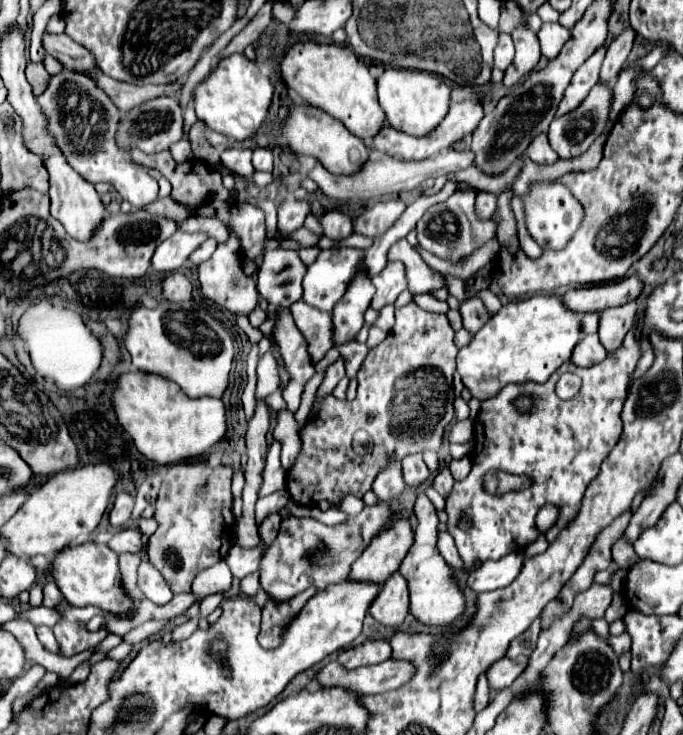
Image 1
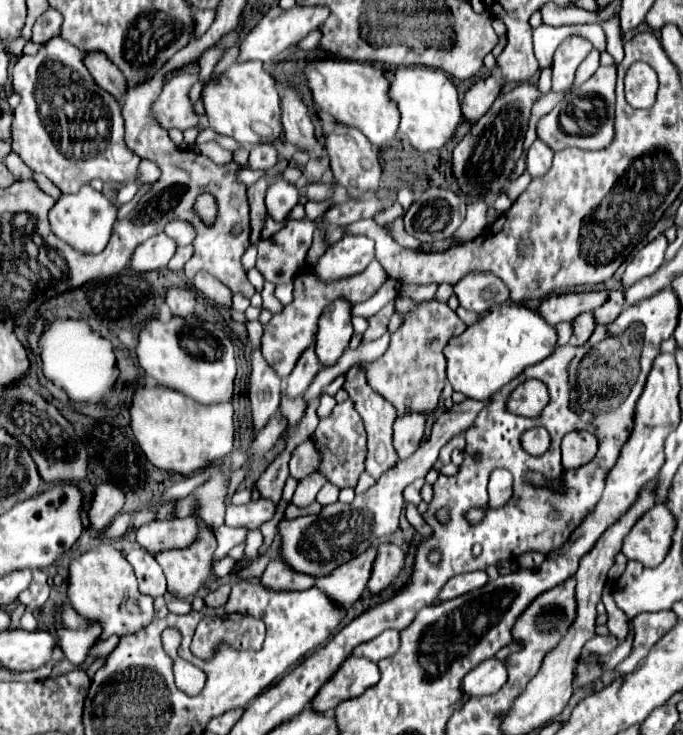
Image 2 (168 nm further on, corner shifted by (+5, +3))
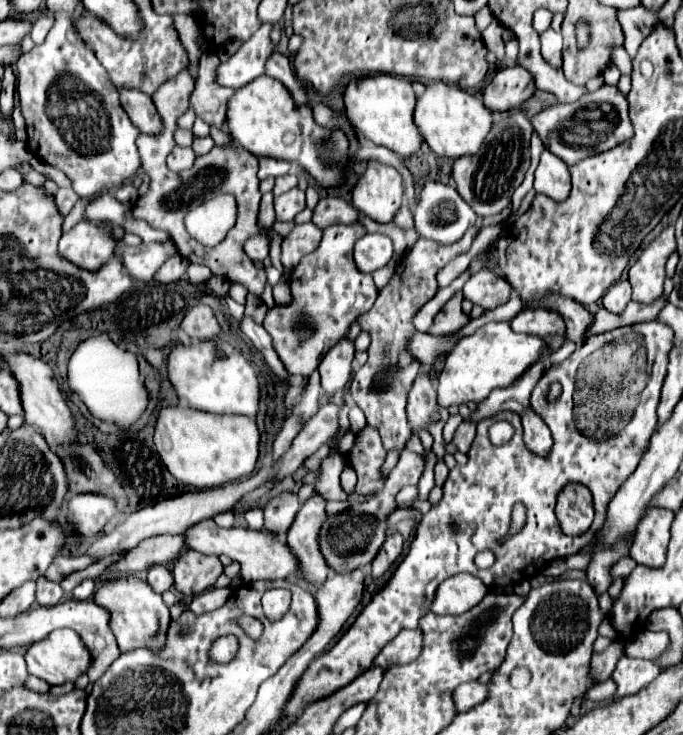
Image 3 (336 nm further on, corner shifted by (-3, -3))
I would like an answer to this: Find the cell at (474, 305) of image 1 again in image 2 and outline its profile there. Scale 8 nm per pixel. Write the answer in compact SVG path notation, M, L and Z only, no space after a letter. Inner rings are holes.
M490 274L466 276L454 286L454 294L458 296L460 306L472 312L482 312L484 306L498 306L508 302L506 286Z

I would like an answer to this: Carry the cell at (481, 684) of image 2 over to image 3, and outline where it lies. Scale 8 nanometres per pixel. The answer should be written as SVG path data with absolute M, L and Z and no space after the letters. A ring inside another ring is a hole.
M470 682L470 684L458 686L456 692L452 694L452 700L454 700L454 706L458 712L466 712L466 710L474 708L478 702L482 702L484 696L486 696L486 684Z

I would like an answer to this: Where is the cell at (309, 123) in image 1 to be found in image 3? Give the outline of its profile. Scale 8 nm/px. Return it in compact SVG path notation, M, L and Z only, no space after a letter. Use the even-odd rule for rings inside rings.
M372 160L352 190L352 204L378 224L392 222L402 206L402 176L396 168Z

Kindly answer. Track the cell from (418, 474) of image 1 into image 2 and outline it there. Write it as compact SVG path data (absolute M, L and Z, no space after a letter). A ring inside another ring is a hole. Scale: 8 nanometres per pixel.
M406 412L404 416L396 418L394 422L394 448L400 460L410 458L424 436L426 418L416 412Z

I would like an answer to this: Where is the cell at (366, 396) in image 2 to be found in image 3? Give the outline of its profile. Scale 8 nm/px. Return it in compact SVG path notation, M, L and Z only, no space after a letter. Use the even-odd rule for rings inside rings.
M466 232L462 240L450 246L444 246L420 236L418 242L402 256L400 264L394 270L394 276L380 290L374 306L366 314L358 316L360 328L370 334L372 342L366 350L368 352L366 364L354 374L350 382L350 392L356 404L360 406L360 410L364 412L368 424L378 430L386 450L392 450L392 448L402 450L406 444L406 438L410 438L412 434L406 420L406 398L420 370L420 362L406 350L406 342L416 332L412 318L438 292L438 284L436 284L438 270L444 268L454 256L466 252L474 236L476 232Z

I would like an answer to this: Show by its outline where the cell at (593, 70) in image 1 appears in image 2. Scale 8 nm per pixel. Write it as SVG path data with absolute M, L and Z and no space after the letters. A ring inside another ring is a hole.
M572 36L558 48L552 64L552 92L566 92L574 84L576 70L592 48L594 46L588 40L578 36Z

